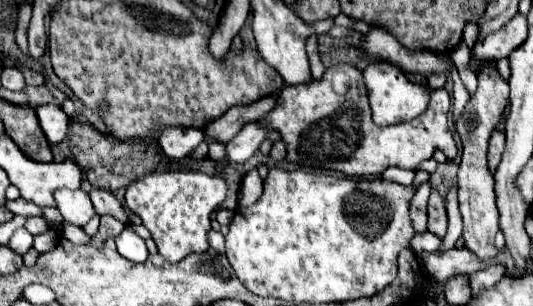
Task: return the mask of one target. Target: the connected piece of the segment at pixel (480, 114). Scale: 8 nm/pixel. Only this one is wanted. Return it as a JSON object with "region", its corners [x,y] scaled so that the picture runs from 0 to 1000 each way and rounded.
{"region":[[[910,196],[914,222],[899,235],[895,301],[884,314],[865,379],[857,386],[857,431],[869,464],[869,503],[861,536],[861,686],[869,706],[869,784],[872,810],[891,824],[906,850],[925,850],[932,837],[932,810],[925,804],[929,765],[936,758],[936,686],[929,673],[929,595],[914,549],[914,471],[921,431],[936,405],[936,386],[955,333],[955,275],[944,261],[929,222],[929,196]]]}

